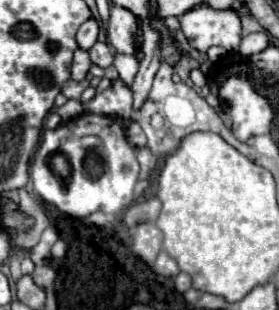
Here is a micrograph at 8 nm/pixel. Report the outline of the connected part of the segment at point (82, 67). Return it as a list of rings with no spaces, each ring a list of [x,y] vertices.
[[[76,50],[74,52],[74,62],[72,62],[72,80],[74,82],[80,82],[86,78],[88,74],[88,68],[90,68],[90,58],[88,58],[88,52],[84,50]]]

